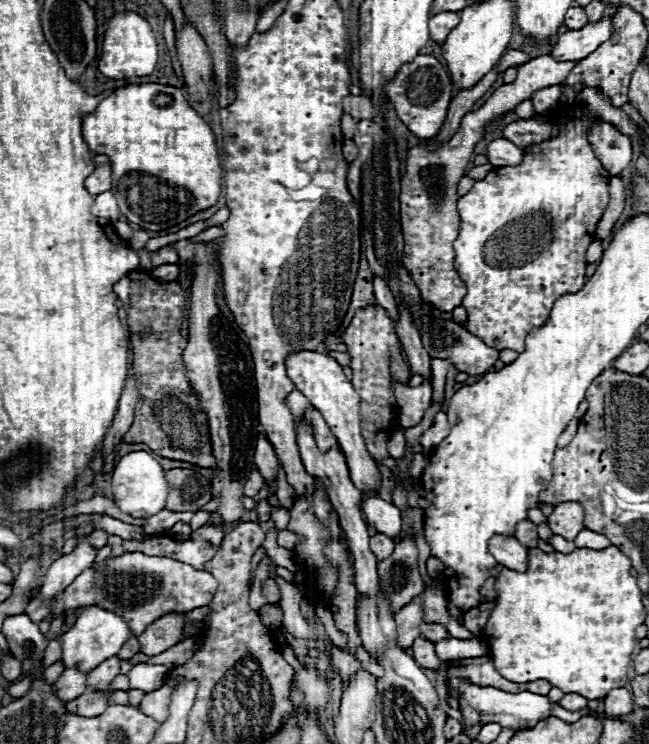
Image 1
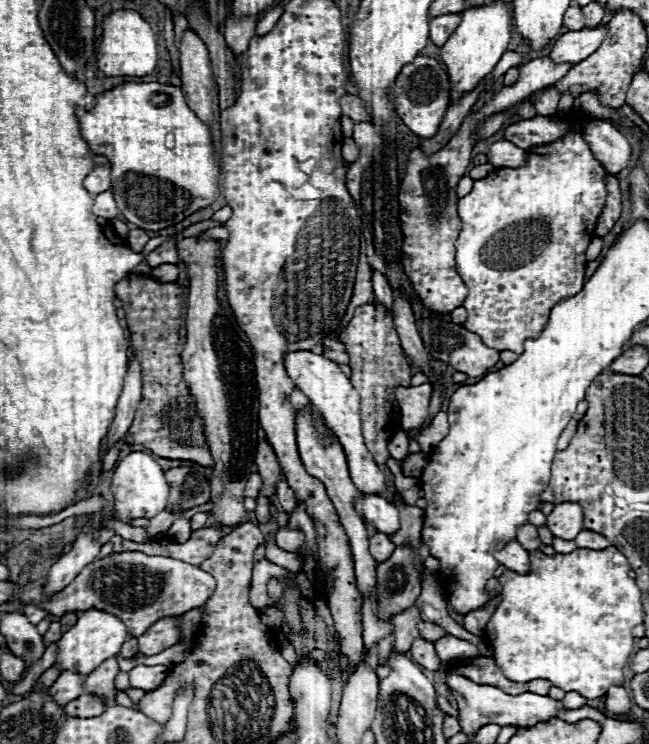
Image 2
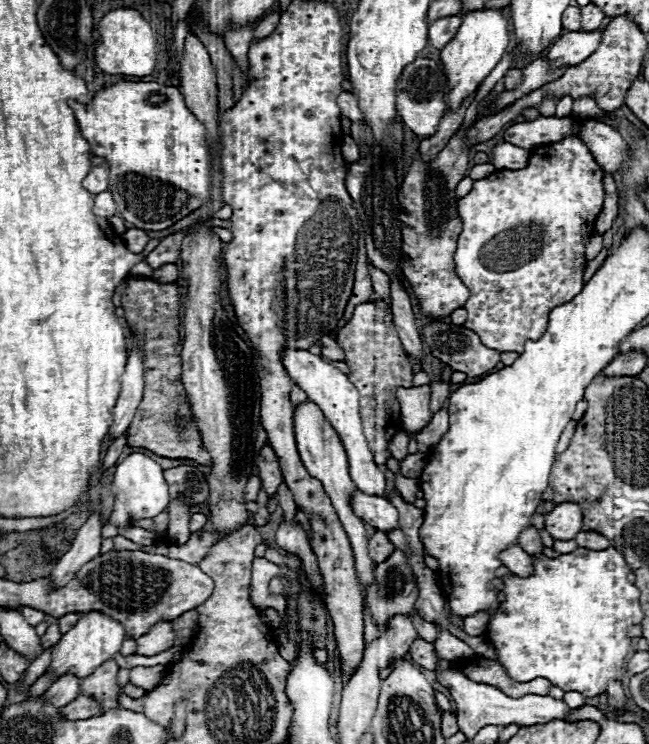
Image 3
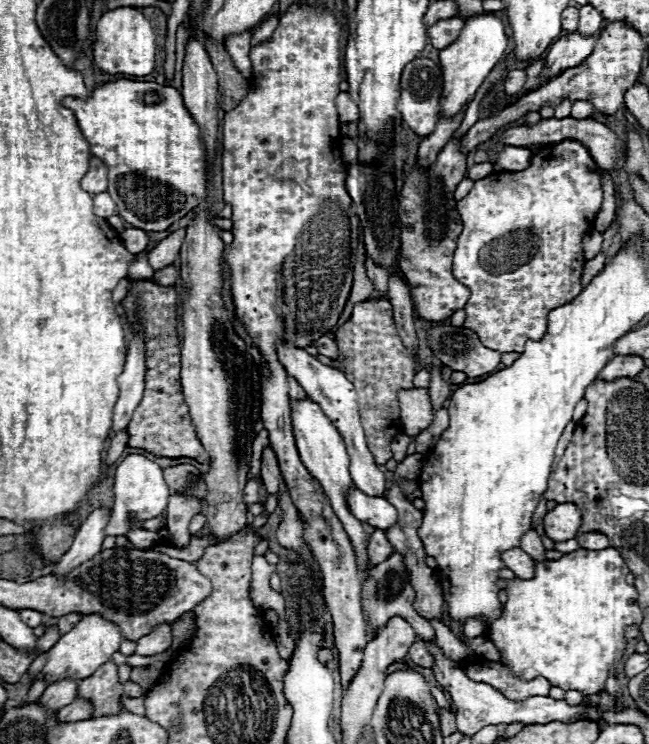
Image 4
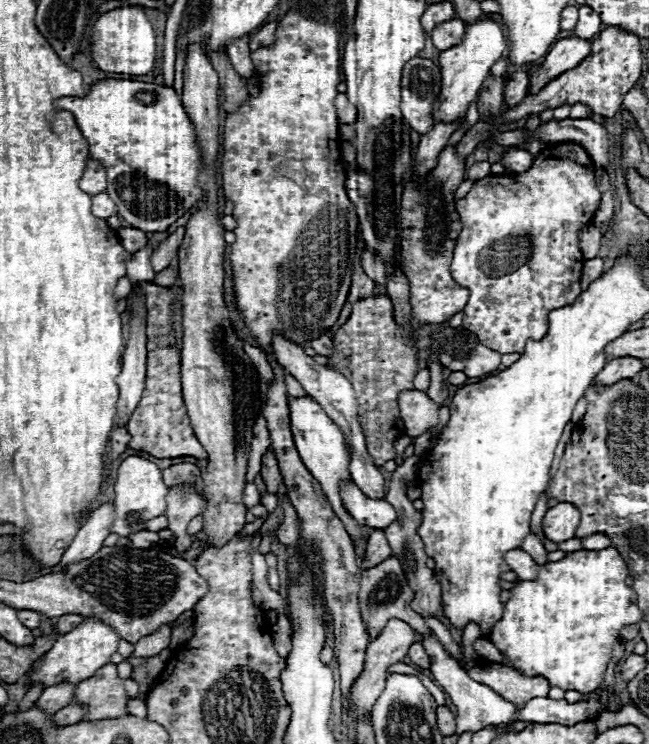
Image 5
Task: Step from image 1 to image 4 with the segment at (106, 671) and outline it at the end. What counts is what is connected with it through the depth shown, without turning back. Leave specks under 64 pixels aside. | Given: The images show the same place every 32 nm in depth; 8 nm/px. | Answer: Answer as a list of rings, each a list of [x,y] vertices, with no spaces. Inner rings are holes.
[[[110,660],[102,664],[92,676],[80,680],[78,696],[94,702],[94,718],[102,714],[118,714],[122,710],[120,696],[124,686],[118,682],[118,666]]]

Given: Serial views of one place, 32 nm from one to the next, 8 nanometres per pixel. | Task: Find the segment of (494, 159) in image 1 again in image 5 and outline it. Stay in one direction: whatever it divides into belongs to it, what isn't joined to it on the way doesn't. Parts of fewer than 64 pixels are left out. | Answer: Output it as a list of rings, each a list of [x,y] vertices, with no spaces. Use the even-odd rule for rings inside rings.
[[[508,148],[502,158],[500,158],[500,164],[506,168],[506,170],[512,170],[512,172],[522,172],[522,170],[528,170],[532,166],[532,154],[528,150],[516,150],[516,148]]]

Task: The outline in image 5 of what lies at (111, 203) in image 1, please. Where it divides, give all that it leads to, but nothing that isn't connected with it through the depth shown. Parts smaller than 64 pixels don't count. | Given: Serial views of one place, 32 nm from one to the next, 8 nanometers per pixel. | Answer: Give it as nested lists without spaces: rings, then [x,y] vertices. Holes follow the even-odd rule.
[[[100,192],[96,196],[92,196],[92,214],[96,218],[110,218],[116,214],[114,202],[110,200],[110,196],[106,192]]]

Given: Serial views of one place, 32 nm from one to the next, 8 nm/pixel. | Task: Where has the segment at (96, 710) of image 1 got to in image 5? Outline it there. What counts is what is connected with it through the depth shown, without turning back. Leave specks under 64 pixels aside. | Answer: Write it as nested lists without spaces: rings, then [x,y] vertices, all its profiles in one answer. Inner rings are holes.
[[[68,704],[66,708],[62,708],[54,714],[54,724],[58,724],[58,726],[74,724],[74,722],[80,722],[84,716],[86,716],[86,708],[82,704]]]

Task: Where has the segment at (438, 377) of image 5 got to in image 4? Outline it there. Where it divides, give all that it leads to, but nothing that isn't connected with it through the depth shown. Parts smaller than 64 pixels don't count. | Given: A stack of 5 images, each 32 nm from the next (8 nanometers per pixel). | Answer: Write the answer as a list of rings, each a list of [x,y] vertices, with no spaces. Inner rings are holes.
[[[432,368],[432,380],[430,380],[430,398],[432,398],[432,406],[434,410],[442,408],[442,402],[450,396],[450,388],[448,384],[442,380],[440,370]]]

